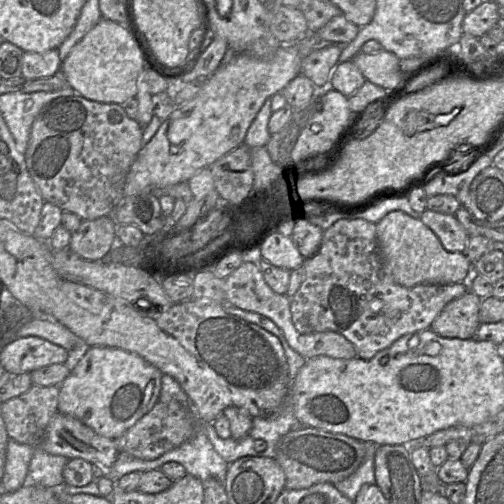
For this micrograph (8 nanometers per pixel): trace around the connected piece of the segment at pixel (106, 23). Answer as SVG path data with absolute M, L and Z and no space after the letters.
M101 18L70 50L61 62L60 74L80 96L122 105L137 94L137 78L144 69L140 52L123 24Z

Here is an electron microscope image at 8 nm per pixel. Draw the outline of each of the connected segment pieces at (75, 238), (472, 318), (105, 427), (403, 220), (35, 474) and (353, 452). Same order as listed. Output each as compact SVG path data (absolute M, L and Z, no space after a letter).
M113 215L94 220L82 220L79 228L71 233L69 249L83 259L100 261L112 248L116 221Z
M468 291L449 302L430 329L438 336L448 339L473 339L480 326L479 310L481 299Z
M91 346L59 385L58 412L76 418L108 439L120 438L157 403L162 372L136 353L120 348Z
M392 211L376 224L379 254L385 273L398 285L412 288L422 284L467 283L474 269L463 253L446 251L437 236L419 219Z
M34 449L27 473L29 484L44 487L59 486L64 482L63 470L68 460L61 455L52 455L41 449Z
M303 428L280 438L274 459L285 473L285 489L298 490L319 483L336 484L346 479L362 464L365 452L365 443L358 439L318 428Z

